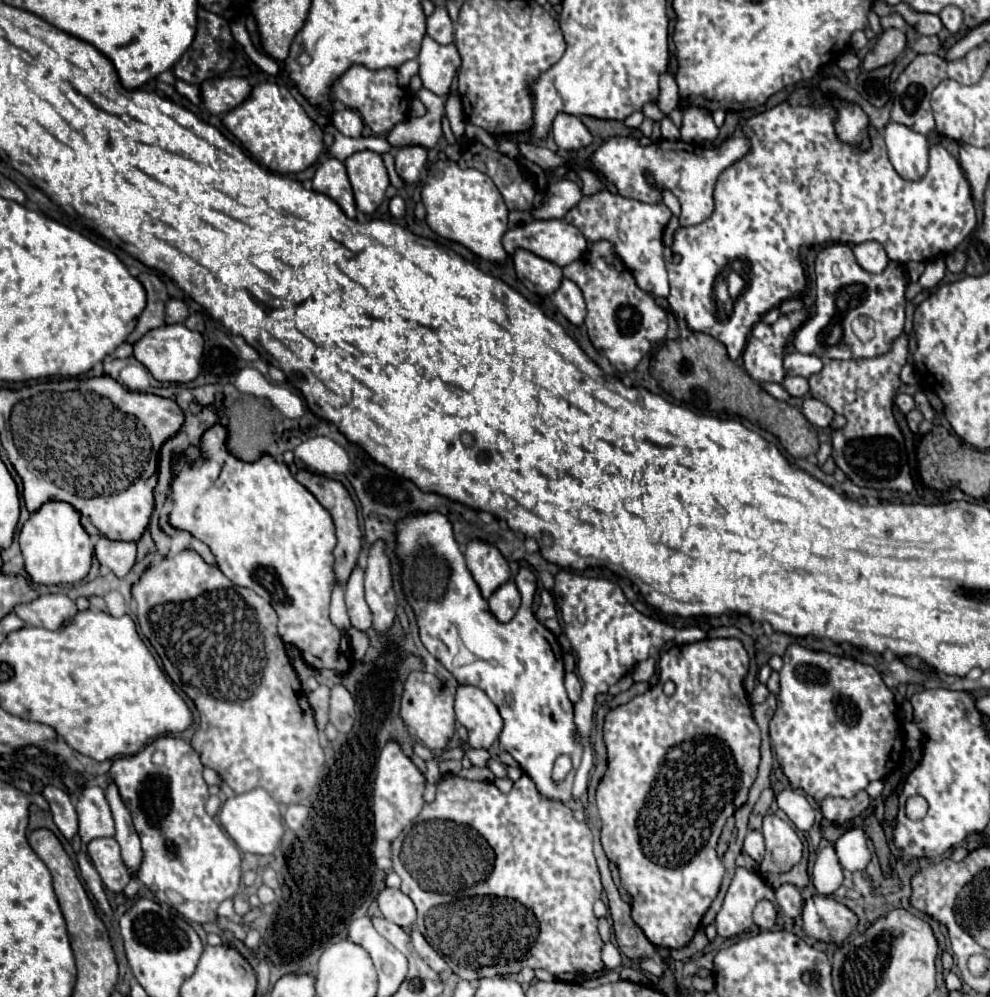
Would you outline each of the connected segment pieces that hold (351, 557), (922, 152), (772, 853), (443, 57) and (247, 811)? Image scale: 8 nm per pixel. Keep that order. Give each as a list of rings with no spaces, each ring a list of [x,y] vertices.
[[[298,471],[296,473],[296,479],[320,501],[322,507],[326,507],[336,523],[336,537],[338,537],[338,545],[334,549],[334,557],[336,557],[336,563],[334,563],[334,571],[336,571],[336,579],[340,583],[346,583],[346,579],[350,577],[350,571],[354,569],[356,565],[356,559],[358,559],[358,553],[360,553],[360,547],[362,547],[362,533],[360,533],[360,525],[358,525],[358,515],[356,515],[356,505],[348,493],[348,489],[336,481],[336,479],[330,479],[330,477],[324,477],[324,475],[318,475],[318,473],[312,473],[312,471]]]
[[[890,121],[884,129],[884,141],[890,161],[902,179],[918,181],[928,173],[928,141],[924,135]]]
[[[766,815],[762,823],[766,857],[760,863],[762,873],[786,873],[802,859],[802,841],[794,827],[776,815]]]
[[[424,35],[422,49],[418,55],[420,79],[426,89],[434,91],[440,97],[446,97],[450,91],[452,79],[460,67],[460,55],[454,43],[440,45],[430,35]]]
[[[254,789],[228,799],[220,809],[220,823],[242,851],[254,855],[272,855],[284,835],[280,807],[264,789]]]

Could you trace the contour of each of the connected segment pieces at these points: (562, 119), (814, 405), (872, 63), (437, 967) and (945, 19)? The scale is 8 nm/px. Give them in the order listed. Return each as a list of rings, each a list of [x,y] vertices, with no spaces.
[[[560,113],[554,119],[552,135],[554,135],[558,149],[562,149],[562,151],[578,151],[592,143],[592,135],[584,127],[584,123],[578,117],[566,115],[566,113]]]
[[[806,399],[804,407],[802,407],[802,413],[806,415],[806,419],[814,427],[828,427],[830,421],[834,419],[834,411],[826,403],[822,403],[818,399]]]
[[[890,27],[878,37],[874,49],[864,57],[862,65],[864,65],[866,71],[874,71],[878,67],[884,67],[884,65],[892,63],[904,49],[906,49],[904,31]]]
[[[414,929],[412,931],[412,943],[414,943],[414,949],[416,949],[416,953],[434,969],[434,971],[438,971],[438,973],[442,973],[442,971],[446,971],[448,969],[448,965],[446,965],[446,961],[428,945],[428,941],[422,937],[422,933],[418,931],[418,929]]]
[[[950,5],[950,7],[944,7],[940,13],[938,13],[938,17],[942,19],[942,25],[950,31],[950,33],[958,33],[960,31],[960,27],[962,27],[962,11],[958,9],[958,7],[954,7],[954,5]]]

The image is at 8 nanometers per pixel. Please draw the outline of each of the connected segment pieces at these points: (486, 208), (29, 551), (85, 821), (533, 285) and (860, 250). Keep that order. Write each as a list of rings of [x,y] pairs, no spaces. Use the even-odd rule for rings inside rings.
[[[440,159],[430,167],[428,181],[422,189],[422,203],[426,207],[426,223],[438,237],[456,241],[488,261],[496,261],[496,263],[506,261],[508,253],[502,247],[502,235],[508,231],[508,207],[504,205],[504,199],[502,199],[498,187],[486,173],[474,171],[474,169],[460,169],[454,161]]]
[[[48,501],[40,507],[40,511],[32,513],[32,517],[24,523],[20,531],[20,549],[24,557],[26,573],[34,585],[60,585],[60,583],[78,583],[82,581],[92,563],[94,545],[90,535],[80,525],[80,515],[62,501]]]
[[[86,787],[78,799],[76,811],[82,843],[90,843],[98,837],[114,837],[114,819],[100,787]]]
[[[526,249],[514,253],[514,267],[518,279],[538,295],[552,295],[562,283],[562,269]]]
[[[878,241],[854,245],[854,257],[860,263],[860,267],[866,269],[868,273],[882,273],[888,265],[888,255]]]

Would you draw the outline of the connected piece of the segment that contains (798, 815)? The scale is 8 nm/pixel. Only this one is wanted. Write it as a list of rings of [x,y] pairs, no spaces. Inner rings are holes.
[[[784,789],[776,795],[778,807],[788,815],[788,819],[800,829],[800,831],[808,831],[814,825],[814,817],[816,811],[812,809],[812,805],[808,803],[806,795],[802,791],[794,791],[794,789]]]

